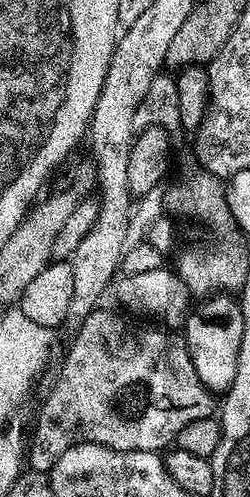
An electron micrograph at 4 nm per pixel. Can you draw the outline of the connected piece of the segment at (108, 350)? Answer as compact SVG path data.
M103 311L88 312L86 316L82 317L80 324L83 325L76 330L75 337L72 338L71 345L67 348L67 357L64 358L63 365L59 368L59 377L56 378L51 393L44 398L43 405L39 408L39 417L35 420L35 433L32 434L31 440L29 436L29 447L25 452L26 463L32 472L49 470L49 466L53 466L53 462L57 462L57 458L61 458L61 454L65 454L65 450L78 444L100 444L101 446L109 446L118 452L162 453L175 444L177 434L181 434L181 430L185 430L185 426L189 426L189 422L197 422L197 418L205 418L216 411L216 397L208 392L206 386L201 382L201 378L197 378L197 370L193 370L191 350L187 347L186 339L178 331L167 331L159 326L138 328L135 324L127 325L115 312Z

